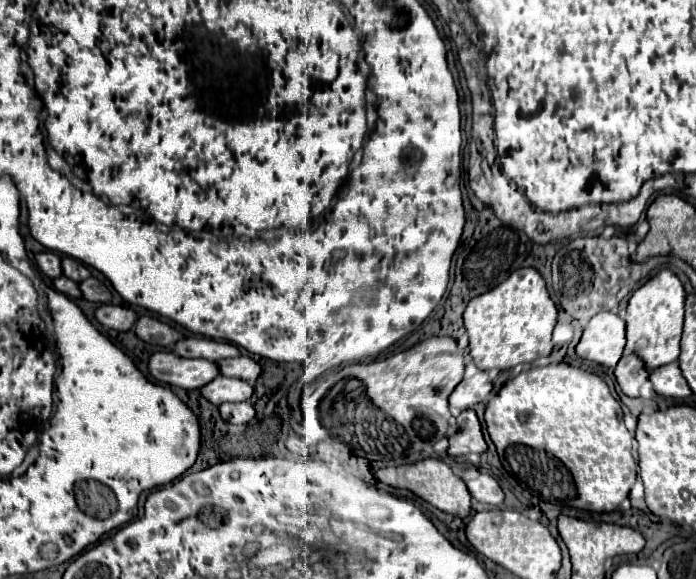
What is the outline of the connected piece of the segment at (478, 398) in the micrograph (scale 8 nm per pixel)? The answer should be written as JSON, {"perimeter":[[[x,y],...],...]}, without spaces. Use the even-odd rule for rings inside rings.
{"perimeter":[[[478,371],[474,377],[458,383],[458,387],[450,395],[450,407],[456,407],[460,411],[472,409],[476,403],[486,401],[490,391],[492,391],[492,381],[488,373]]]}

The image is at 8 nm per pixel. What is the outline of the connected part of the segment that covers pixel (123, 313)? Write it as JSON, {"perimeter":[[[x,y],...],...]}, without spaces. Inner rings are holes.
{"perimeter":[[[102,305],[102,307],[96,309],[96,319],[108,329],[130,331],[134,327],[134,321],[138,319],[138,315],[136,315],[134,309],[128,309],[128,307]]]}

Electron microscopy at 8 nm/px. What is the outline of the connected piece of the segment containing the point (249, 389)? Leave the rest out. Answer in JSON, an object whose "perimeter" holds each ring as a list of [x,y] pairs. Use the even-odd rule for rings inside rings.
{"perimeter":[[[218,375],[214,381],[204,385],[200,391],[210,403],[222,405],[226,401],[248,401],[254,393],[254,387],[246,381],[238,381],[234,377]]]}

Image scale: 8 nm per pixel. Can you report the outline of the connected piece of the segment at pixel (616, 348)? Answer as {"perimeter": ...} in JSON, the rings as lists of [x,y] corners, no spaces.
{"perimeter":[[[600,311],[586,325],[576,353],[582,359],[596,361],[606,367],[616,367],[626,345],[626,324],[616,313]]]}

